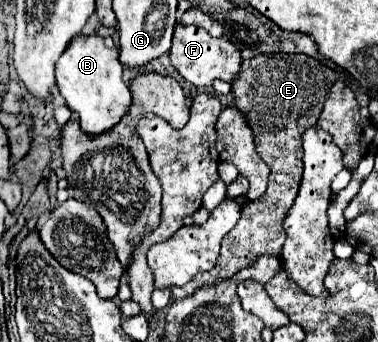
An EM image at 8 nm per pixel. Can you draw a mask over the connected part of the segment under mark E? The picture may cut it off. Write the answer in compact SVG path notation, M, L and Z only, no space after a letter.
M259 54L243 66L239 76L233 80L235 106L245 112L247 122L255 134L257 152L271 170L269 186L261 198L243 206L241 220L223 238L217 266L209 272L195 276L193 282L181 288L173 286L173 298L191 296L203 286L211 286L215 282L231 278L261 254L281 256L281 248L285 242L283 220L297 196L303 172L301 134L317 122L321 108L327 100L327 90L337 80L345 80L345 74L327 68L319 60L313 60L305 54Z

